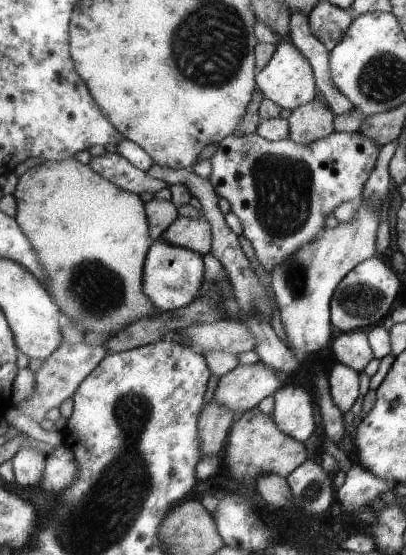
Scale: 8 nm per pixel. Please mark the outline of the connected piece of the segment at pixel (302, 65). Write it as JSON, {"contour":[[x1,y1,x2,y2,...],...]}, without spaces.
{"contour":[[285,41,276,47,265,67,261,71,257,71,255,88,261,91,263,98,273,101,280,109,290,112,295,110,295,107,309,103,318,97,314,69,311,68,310,61,293,44]]}

